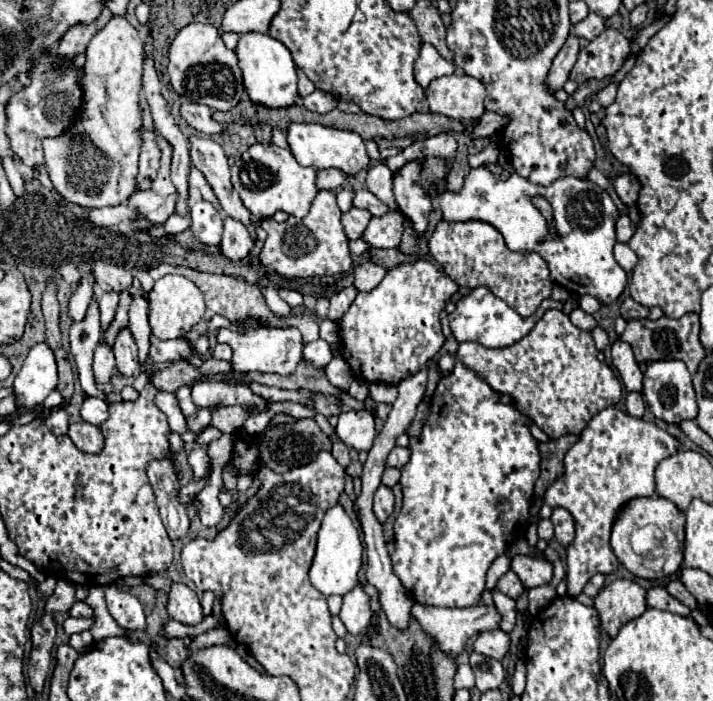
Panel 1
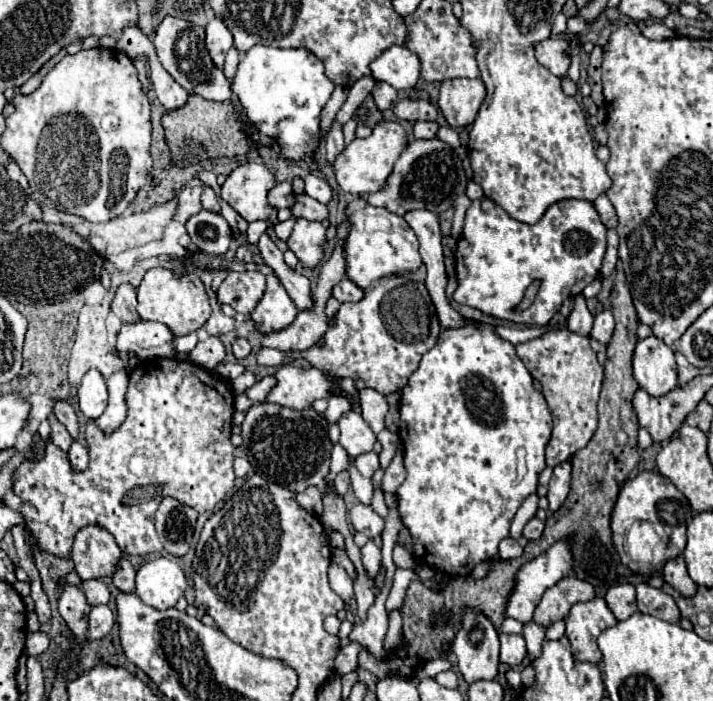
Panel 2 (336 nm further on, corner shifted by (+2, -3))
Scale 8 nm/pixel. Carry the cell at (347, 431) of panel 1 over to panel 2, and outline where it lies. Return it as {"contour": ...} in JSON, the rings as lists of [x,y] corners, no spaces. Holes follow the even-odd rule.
{"contour":[[[346,412],[340,422],[340,446],[344,446],[344,450],[350,456],[360,456],[364,452],[370,452],[374,442],[376,442],[376,434],[370,430],[370,426],[364,422],[364,418],[360,416],[360,412]]]}

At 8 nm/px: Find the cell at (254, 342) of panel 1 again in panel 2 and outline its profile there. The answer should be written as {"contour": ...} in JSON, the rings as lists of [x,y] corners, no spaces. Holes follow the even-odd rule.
{"contour":[[[268,274],[266,282],[268,282],[266,292],[250,318],[256,322],[260,332],[280,332],[282,328],[294,322],[298,308],[294,306],[292,298],[286,294],[276,274]]]}

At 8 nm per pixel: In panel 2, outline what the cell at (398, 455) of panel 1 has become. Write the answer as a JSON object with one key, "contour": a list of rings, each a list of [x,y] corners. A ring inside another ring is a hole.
{"contour":[[[366,452],[366,454],[360,454],[356,460],[354,460],[354,466],[358,468],[358,472],[366,478],[372,478],[372,474],[380,468],[378,464],[378,454],[376,452]]]}

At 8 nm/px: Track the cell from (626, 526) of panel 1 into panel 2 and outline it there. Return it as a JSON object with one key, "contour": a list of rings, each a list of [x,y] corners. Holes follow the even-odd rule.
{"contour":[[[642,470],[632,480],[626,480],[626,484],[622,486],[622,490],[618,494],[616,506],[612,510],[612,540],[614,540],[614,546],[620,554],[620,558],[626,558],[626,552],[620,546],[622,546],[622,536],[632,526],[632,522],[636,522],[636,520],[656,522],[656,520],[660,520],[668,528],[668,534],[670,534],[670,552],[668,554],[674,558],[686,546],[686,526],[690,524],[692,516],[694,516],[694,512],[692,512],[686,496],[668,478],[664,478],[658,472]]]}

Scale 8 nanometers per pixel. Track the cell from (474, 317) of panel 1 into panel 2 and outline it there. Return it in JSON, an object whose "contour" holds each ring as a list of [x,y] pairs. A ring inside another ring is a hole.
{"contour":[[[474,200],[466,212],[464,232],[458,240],[458,288],[454,290],[454,300],[500,320],[544,326],[554,314],[558,314],[568,296],[582,294],[582,290],[598,276],[604,252],[606,226],[594,204],[588,200],[560,200],[532,226],[510,218],[500,206],[484,212],[480,200]],[[532,282],[540,282],[534,304],[524,312],[514,312]]]}

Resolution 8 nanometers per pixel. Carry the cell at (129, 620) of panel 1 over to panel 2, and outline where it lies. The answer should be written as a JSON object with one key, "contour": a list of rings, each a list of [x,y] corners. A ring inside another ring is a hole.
{"contour":[[[92,606],[92,612],[88,616],[88,638],[98,640],[104,638],[114,626],[114,614],[108,606]]]}

